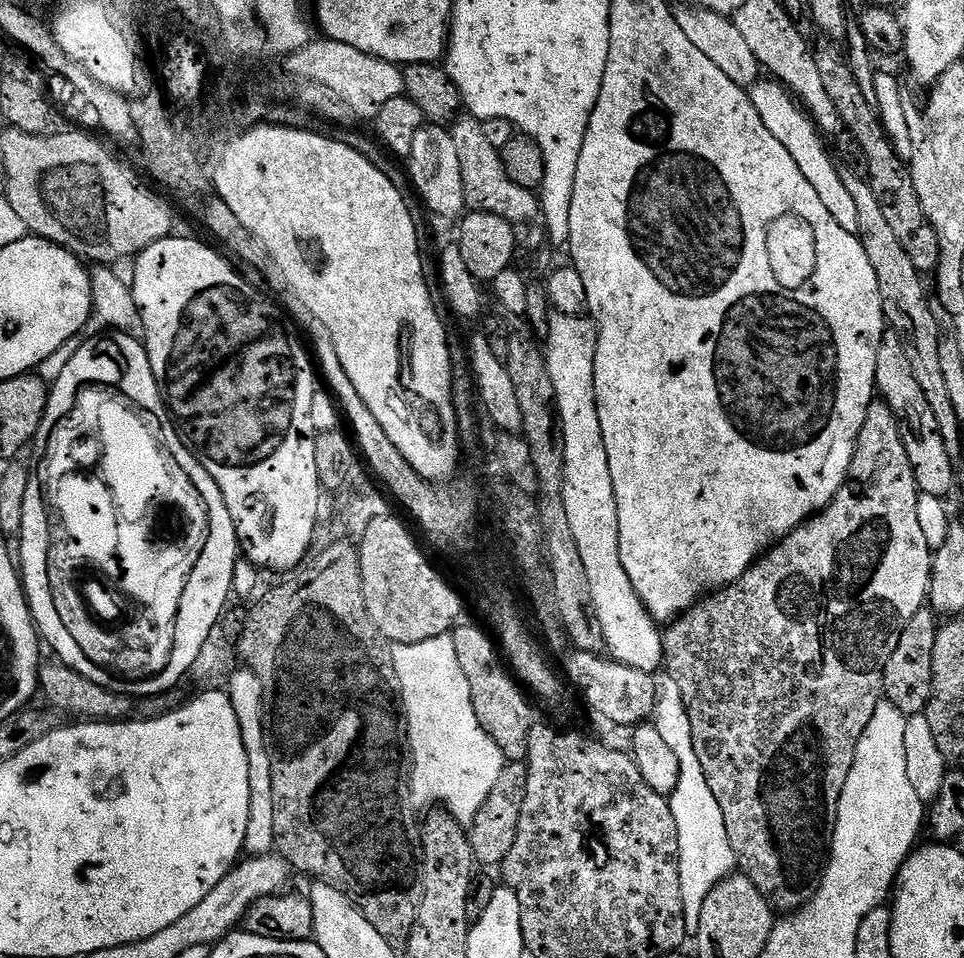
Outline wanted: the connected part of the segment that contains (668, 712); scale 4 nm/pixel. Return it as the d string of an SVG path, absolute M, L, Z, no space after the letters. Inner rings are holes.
M671 678L661 679L658 684L656 694L656 711L654 713L654 725L658 732L662 734L662 740L674 750L674 755L678 758L678 770L676 789L670 795L672 813L674 822L678 826L678 850L680 851L680 863L683 865L680 869L680 889L682 898L685 902L699 902L705 900L708 891L712 889L713 884L717 883L716 868L724 864L726 860L726 841L723 831L718 830L718 809L716 799L706 782L706 774L702 774L702 762L698 762L698 754L694 754L692 745L692 735L690 734L690 718L686 714L686 706L682 702L682 694L678 690L676 683Z

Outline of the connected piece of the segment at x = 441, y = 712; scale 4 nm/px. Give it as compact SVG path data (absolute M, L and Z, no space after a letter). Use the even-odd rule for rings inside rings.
M445 634L434 638L426 638L426 642L392 644L390 655L392 657L392 669L396 675L396 684L398 685L398 700L402 705L402 720L406 725L406 748L410 753L410 764L412 760L412 800L416 804L443 806L458 824L471 826L478 814L478 810L482 810L482 802L486 802L486 798L490 798L490 790L494 790L494 783L498 782L498 774L502 774L506 761L501 748L482 729L481 723L478 722L477 714L474 713L473 699L470 698L470 684L466 679L462 666L458 666L458 654L454 651L452 637ZM412 700L428 700L428 708L424 708L424 712L420 712L420 716L416 716L416 720L412 720Z

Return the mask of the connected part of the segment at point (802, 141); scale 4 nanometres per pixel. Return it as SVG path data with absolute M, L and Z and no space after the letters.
M775 78L757 80L750 89L750 95L754 102L754 110L758 110L758 118L762 118L762 122L766 122L766 130L770 130L770 134L774 134L774 138L778 138L778 142L782 142L786 150L790 150L790 158L798 162L798 170L802 170L806 182L814 186L814 191L818 193L818 198L822 198L826 211L834 217L834 222L838 222L842 230L856 233L858 210L854 206L854 197L847 192L840 177L840 168L832 161L824 146L825 137L813 124L811 116L798 103L796 96Z

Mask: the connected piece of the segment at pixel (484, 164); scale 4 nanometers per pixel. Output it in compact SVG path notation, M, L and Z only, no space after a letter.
M464 114L451 125L454 146L458 150L458 163L462 166L462 190L464 191L464 207L468 212L485 212L498 214L498 218L506 218L514 226L528 226L541 219L540 198L531 188L518 186L510 174L506 174L506 166L502 166L500 149L490 146L486 134L482 134L482 123L471 114Z

